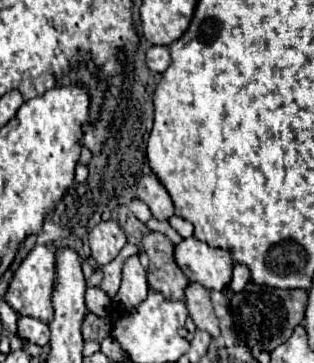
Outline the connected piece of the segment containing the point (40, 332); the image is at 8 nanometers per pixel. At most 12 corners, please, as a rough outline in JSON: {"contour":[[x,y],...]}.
{"contour":[[18,317],[22,341],[48,345],[50,329],[34,317]]}

